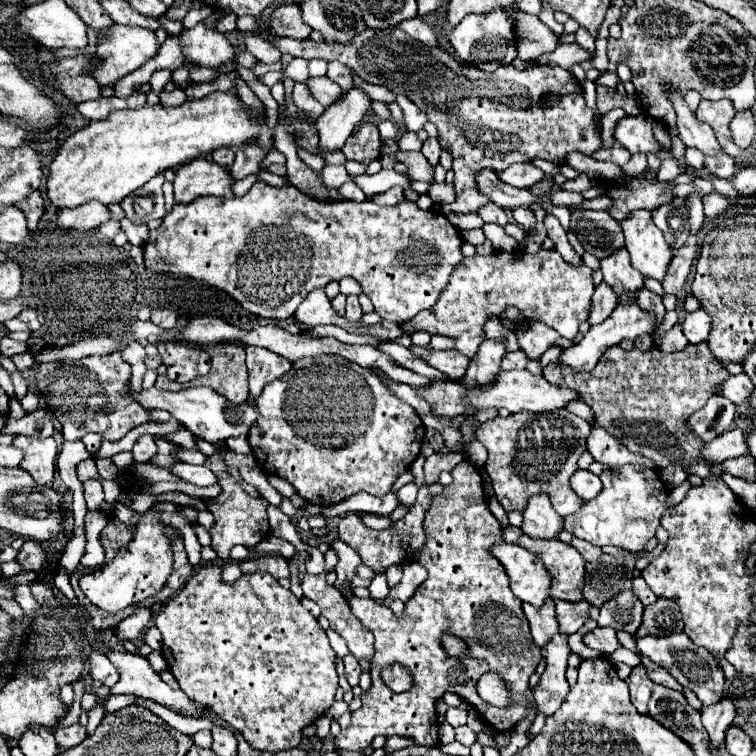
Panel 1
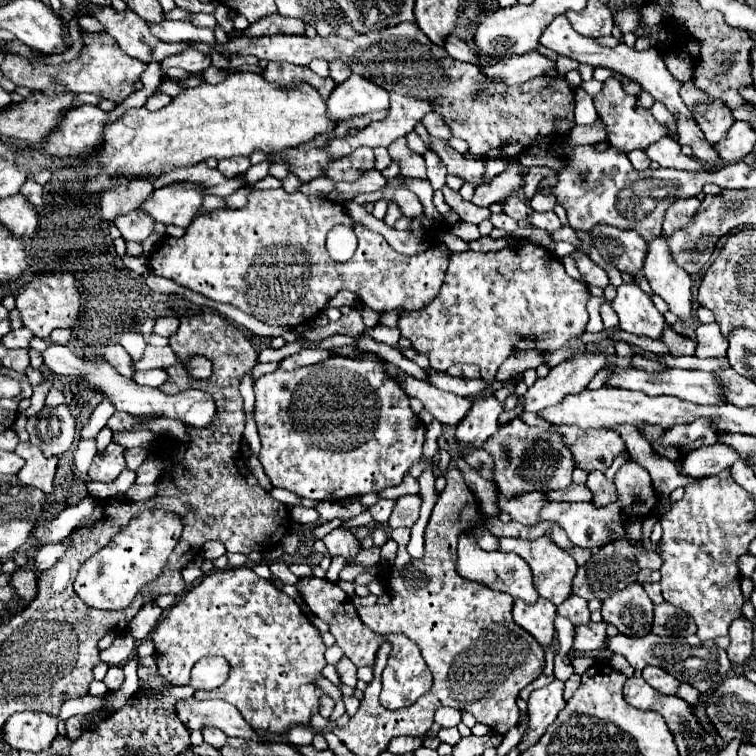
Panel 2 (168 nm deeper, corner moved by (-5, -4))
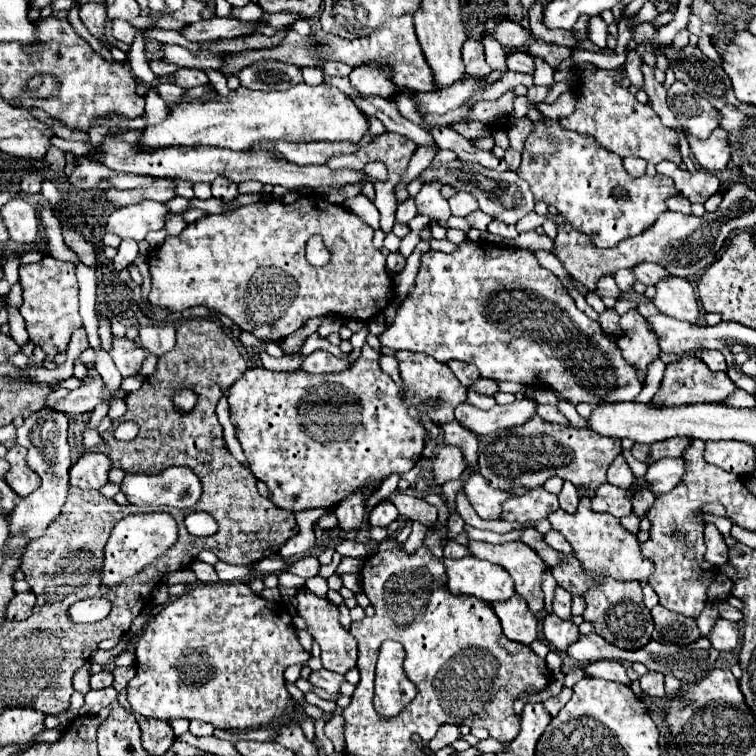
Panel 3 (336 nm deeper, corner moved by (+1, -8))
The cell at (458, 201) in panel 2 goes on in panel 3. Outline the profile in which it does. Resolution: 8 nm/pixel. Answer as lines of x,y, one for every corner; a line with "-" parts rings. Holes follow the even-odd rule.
475,210
473,214
467,216
467,222
471,224
471,228
477,228
477,230
487,230
487,224
491,222
493,218
481,210

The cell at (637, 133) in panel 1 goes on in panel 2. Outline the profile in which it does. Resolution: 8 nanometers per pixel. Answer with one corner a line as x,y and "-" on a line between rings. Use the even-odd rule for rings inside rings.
663,136
661,140
649,144
645,148
645,154
653,160
653,162
659,162
659,166
663,168
675,168
675,170
705,170
705,166
695,160
695,158
689,158
681,152
681,146
671,140
669,136

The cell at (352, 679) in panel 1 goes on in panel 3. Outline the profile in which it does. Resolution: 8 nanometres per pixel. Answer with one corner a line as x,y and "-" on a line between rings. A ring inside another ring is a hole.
321,668
321,670
317,670
317,672
311,672
311,676
307,678
313,686
319,686
319,688
323,688
325,692
329,692
329,694
337,694
339,692
339,686
341,686
341,682
345,680
343,676
337,676
337,672
329,672
329,670
325,670
325,668

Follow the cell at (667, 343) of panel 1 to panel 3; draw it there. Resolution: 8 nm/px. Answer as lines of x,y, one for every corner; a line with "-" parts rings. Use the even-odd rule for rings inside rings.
681,358
675,364
667,364
659,392
653,396
653,406
683,406
683,404
713,404
725,400
735,390
735,384
725,372
711,372
697,358

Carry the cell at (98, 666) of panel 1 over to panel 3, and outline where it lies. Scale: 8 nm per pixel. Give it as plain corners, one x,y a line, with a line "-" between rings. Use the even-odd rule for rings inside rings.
107,670
91,676
91,688
107,688
111,684
113,684
113,674

